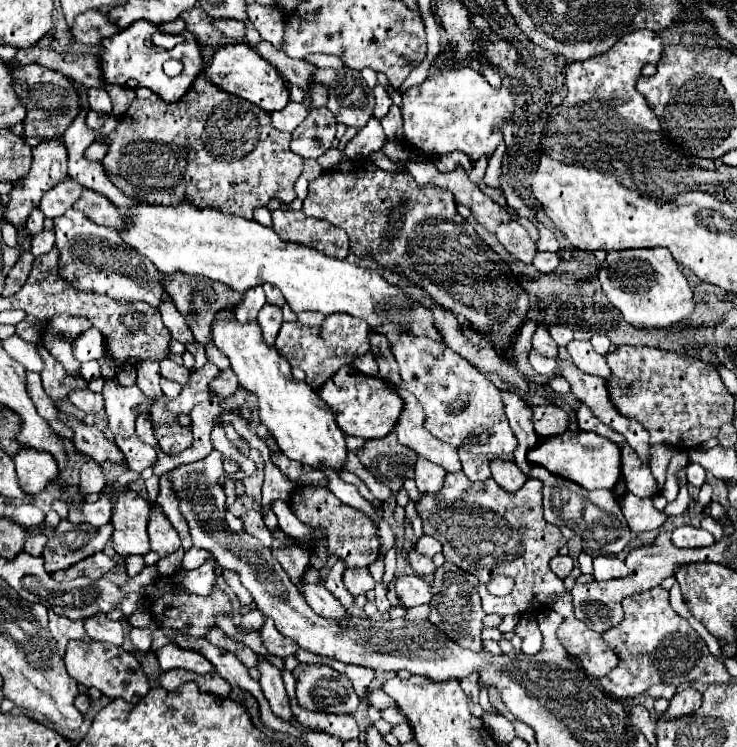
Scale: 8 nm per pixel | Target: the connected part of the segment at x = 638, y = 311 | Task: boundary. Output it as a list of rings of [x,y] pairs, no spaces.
[[[659,246],[649,250],[609,252],[607,260],[599,270],[599,282],[609,302],[621,310],[627,322],[639,328],[667,328],[687,318],[695,308],[687,276],[683,274],[681,266],[673,260],[669,250]]]

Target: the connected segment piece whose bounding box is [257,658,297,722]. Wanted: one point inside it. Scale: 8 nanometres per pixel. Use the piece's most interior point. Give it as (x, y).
(271, 682)

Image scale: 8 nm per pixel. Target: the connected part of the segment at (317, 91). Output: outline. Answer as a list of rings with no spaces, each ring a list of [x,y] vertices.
[[[321,84],[309,86],[307,96],[309,96],[309,102],[311,102],[313,108],[319,108],[319,106],[325,106],[325,104],[327,104],[327,90],[325,90],[325,86],[321,86]]]

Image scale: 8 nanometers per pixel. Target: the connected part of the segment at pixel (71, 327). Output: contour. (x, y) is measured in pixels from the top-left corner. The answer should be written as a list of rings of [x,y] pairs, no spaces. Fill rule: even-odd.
[[[69,314],[53,316],[45,326],[45,340],[43,346],[51,352],[55,360],[63,364],[69,376],[77,376],[81,370],[81,362],[73,358],[71,342],[89,330],[93,324],[87,318],[77,318]]]

